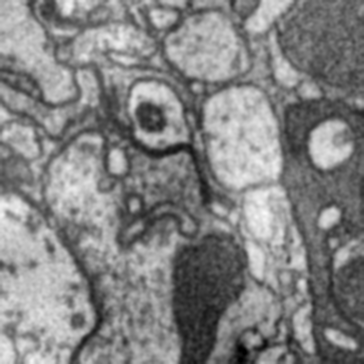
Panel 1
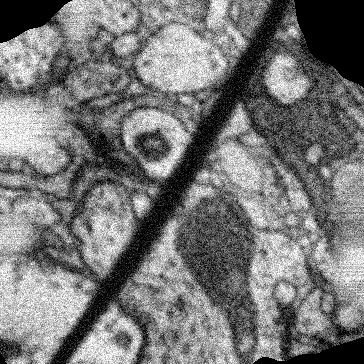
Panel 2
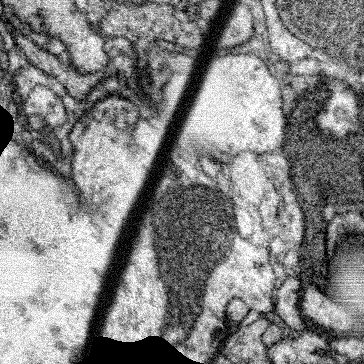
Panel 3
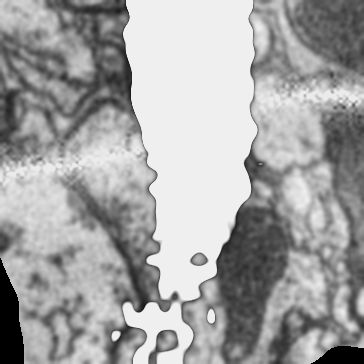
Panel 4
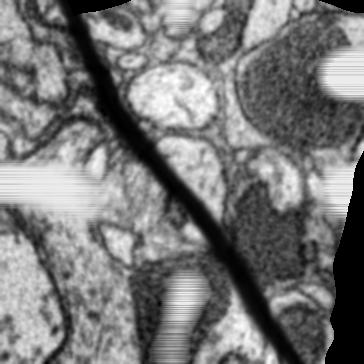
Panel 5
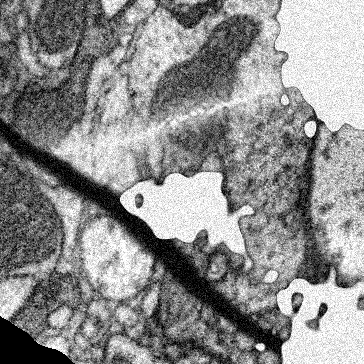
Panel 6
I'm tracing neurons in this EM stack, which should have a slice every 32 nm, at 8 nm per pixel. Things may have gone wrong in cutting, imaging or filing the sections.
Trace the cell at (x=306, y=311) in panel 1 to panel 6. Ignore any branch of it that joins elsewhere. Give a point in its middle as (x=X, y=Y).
(x=143, y=1)

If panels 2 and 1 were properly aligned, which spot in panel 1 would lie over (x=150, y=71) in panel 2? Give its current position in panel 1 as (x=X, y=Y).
(x=178, y=50)

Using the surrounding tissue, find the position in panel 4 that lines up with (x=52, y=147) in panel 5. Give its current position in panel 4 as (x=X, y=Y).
(x=87, y=122)

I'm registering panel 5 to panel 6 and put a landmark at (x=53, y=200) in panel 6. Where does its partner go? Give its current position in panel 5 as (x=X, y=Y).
(x=253, y=130)

